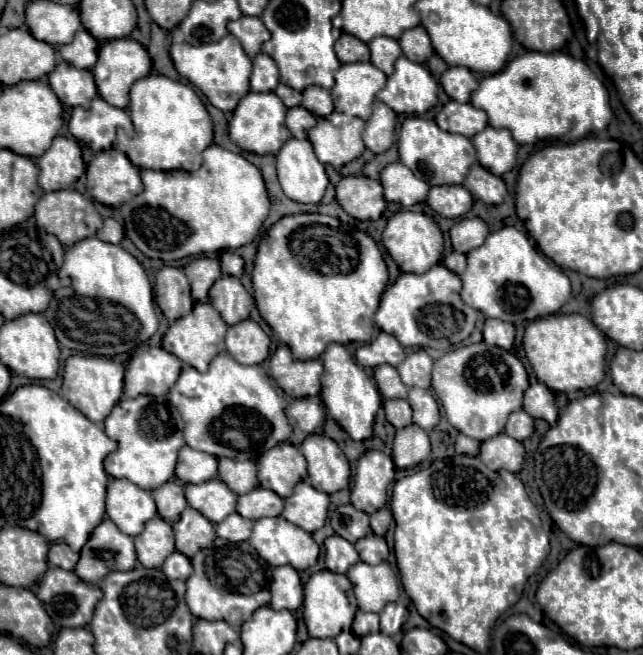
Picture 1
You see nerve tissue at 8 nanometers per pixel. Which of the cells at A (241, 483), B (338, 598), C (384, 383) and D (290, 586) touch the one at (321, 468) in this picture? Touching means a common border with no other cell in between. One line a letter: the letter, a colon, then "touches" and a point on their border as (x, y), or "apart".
A: apart
B: apart
C: apart
D: apart

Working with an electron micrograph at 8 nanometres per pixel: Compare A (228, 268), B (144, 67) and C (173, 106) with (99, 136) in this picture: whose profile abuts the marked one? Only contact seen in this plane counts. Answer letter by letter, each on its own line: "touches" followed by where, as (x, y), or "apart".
A: apart
B: touches (111, 103)
C: touches (123, 129)

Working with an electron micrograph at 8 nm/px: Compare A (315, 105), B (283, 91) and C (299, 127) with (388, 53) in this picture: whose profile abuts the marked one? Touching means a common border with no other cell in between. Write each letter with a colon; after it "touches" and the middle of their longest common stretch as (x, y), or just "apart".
A: apart
B: apart
C: apart

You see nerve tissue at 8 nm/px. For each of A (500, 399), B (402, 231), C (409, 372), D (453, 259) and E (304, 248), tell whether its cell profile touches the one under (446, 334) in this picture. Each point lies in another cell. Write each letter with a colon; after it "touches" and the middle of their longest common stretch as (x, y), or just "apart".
A: touches (449, 349)
B: touches (422, 272)
C: touches (419, 347)
D: touches (449, 269)
E: touches (378, 305)

